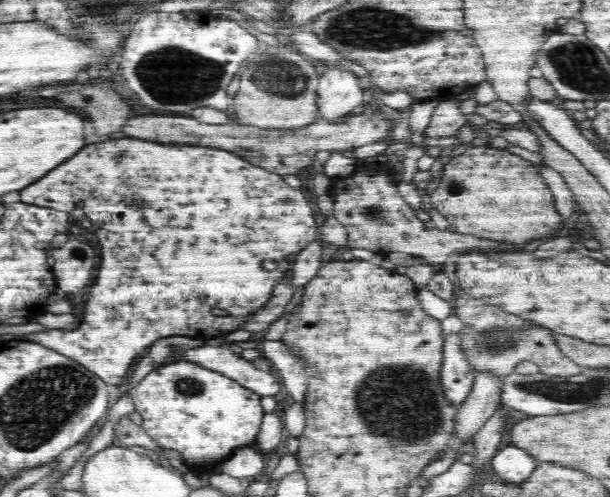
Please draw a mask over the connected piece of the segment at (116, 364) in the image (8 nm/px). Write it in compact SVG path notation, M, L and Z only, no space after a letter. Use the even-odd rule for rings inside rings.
M110 139L104 143L86 144L86 147L76 153L72 159L67 159L60 167L55 167L43 178L36 180L23 190L19 191L20 202L38 207L54 208L56 211L71 212L80 207L86 217L90 219L92 227L96 229L96 237L100 239L101 262L98 266L98 273L95 281L91 284L88 300L85 303L82 321L74 330L54 329L51 331L40 331L32 333L30 342L39 343L53 351L58 351L65 357L74 359L83 367L94 372L107 385L122 385L126 381L128 369L133 368L132 363L146 347L151 347L154 342L170 335L186 335L186 337L198 337L198 339L208 339L208 337L218 337L228 331L240 329L242 321L246 319L248 311L260 309L264 303L272 297L272 290L275 285L280 284L290 275L292 259L299 251L304 249L308 243L312 243L318 233L318 225L314 218L314 210L310 207L310 202L300 189L292 189L284 182L281 175L268 173L263 167L258 167L240 159L238 155L232 155L230 151L222 149L210 149L210 147L190 147L190 145L158 145L152 141L142 141L142 139ZM266 259L277 263L276 269L268 271L262 269L262 262Z

